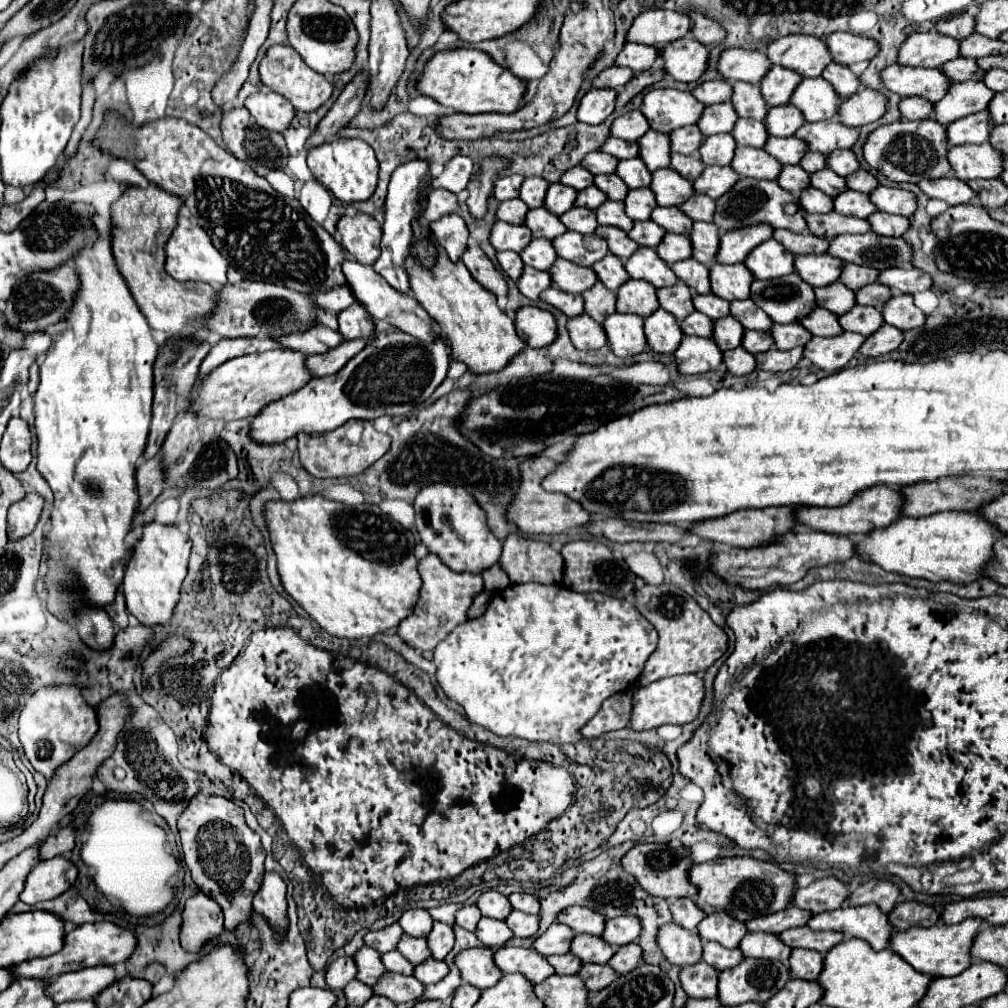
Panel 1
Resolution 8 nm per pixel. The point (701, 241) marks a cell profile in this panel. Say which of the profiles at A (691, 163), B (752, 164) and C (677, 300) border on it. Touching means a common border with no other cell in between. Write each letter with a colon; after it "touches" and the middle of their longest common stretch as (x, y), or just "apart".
A: apart
B: apart
C: apart

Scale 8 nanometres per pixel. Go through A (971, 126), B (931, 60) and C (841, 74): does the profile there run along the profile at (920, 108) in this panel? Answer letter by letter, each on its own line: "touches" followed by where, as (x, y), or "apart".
A: apart
B: apart
C: apart

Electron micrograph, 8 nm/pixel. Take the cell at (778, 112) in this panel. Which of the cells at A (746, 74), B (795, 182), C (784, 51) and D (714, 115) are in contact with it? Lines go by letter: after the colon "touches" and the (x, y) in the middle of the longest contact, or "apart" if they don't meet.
A: apart
B: apart
C: apart
D: apart

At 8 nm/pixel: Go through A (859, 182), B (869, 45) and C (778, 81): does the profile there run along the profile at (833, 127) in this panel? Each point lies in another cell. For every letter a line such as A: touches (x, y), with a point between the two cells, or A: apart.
A: apart
B: apart
C: apart

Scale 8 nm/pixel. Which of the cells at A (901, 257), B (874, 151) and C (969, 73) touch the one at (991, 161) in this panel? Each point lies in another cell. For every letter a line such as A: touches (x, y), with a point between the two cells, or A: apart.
A: apart
B: touches (948, 161)
C: apart

